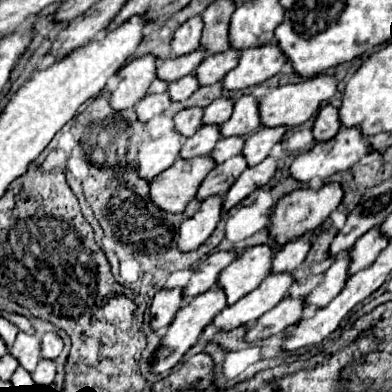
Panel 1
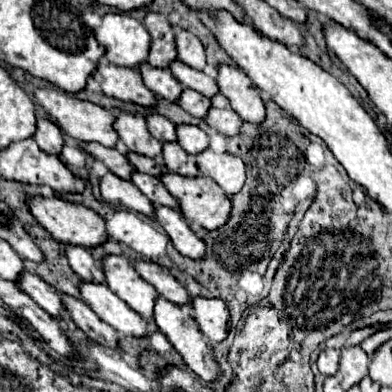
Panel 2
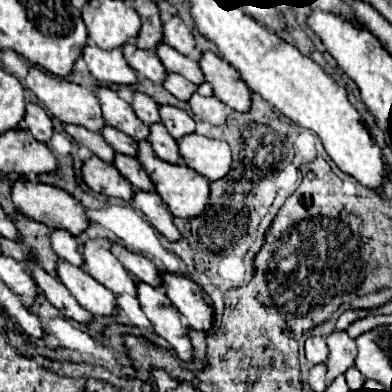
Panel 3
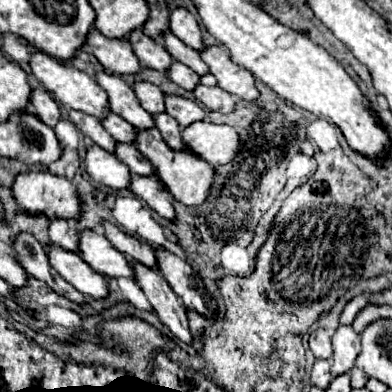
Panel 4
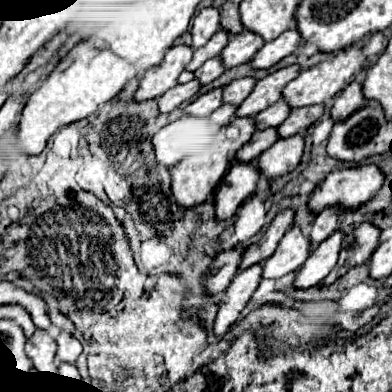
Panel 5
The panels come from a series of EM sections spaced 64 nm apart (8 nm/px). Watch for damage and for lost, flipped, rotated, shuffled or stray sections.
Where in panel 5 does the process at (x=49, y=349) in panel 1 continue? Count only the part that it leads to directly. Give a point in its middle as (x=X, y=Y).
(x=68, y=349)

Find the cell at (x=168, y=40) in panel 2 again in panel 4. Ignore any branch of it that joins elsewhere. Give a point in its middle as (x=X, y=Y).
(x=158, y=23)

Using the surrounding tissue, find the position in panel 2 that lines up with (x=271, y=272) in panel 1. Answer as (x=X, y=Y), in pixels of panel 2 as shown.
(x=113, y=289)

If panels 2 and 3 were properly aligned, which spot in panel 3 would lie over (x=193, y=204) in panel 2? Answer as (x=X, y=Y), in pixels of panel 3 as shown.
(x=180, y=195)

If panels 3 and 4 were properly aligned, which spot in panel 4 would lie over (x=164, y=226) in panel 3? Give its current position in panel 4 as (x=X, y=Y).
(x=171, y=217)

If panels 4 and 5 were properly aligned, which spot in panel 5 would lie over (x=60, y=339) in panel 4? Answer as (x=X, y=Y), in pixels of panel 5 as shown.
(x=332, y=338)

